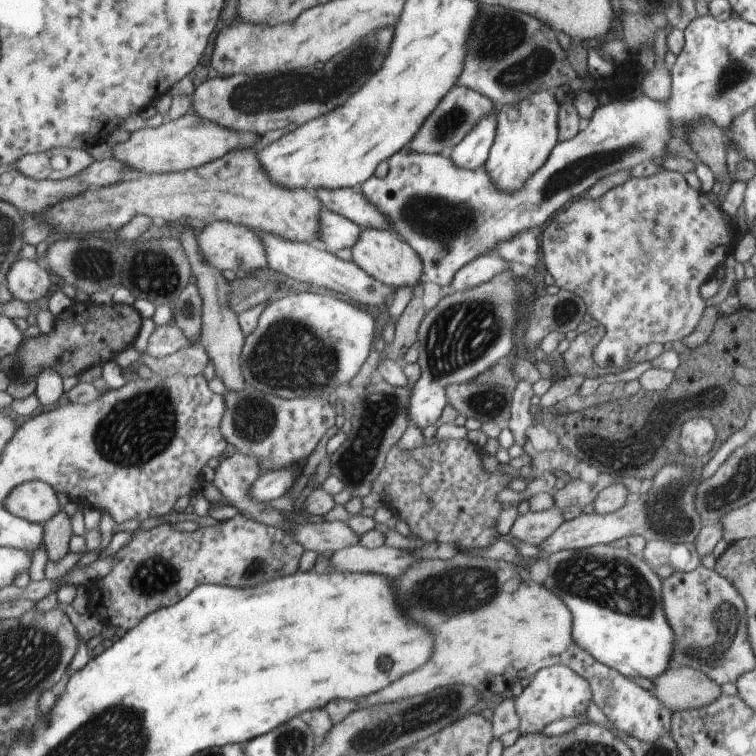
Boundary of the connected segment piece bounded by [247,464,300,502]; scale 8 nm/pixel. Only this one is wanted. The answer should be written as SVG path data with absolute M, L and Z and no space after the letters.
M297 464L289 468L281 468L277 472L260 474L255 478L255 482L251 482L247 498L253 502L269 502L269 500L277 499L291 488L291 484L299 474Z

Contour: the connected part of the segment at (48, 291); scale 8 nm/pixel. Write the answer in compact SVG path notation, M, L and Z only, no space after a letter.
M22 258L11 268L6 281L7 288L21 302L32 304L34 301L49 301L55 292L49 273L40 260Z

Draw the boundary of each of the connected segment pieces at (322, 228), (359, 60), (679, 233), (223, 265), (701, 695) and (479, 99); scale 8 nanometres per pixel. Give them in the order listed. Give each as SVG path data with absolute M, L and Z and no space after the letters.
M325 208L319 212L319 244L326 251L334 253L351 248L359 240L360 234L359 226L354 221Z
M393 24L389 28L381 28L377 33L363 38L357 46L331 56L321 69L313 66L269 72L266 75L234 74L228 77L211 74L210 78L198 85L190 98L189 111L223 128L235 132L257 132L259 136L269 130L285 128L289 124L297 127L307 124L323 116L325 112L331 112L333 108L345 104L347 98L353 96L381 68L391 40L394 39L396 26L397 24Z
M661 168L657 174L651 176L629 178L623 184L609 188L599 198L593 199L583 196L583 198L575 200L567 208L559 211L553 220L550 220L550 223L547 224L541 234L541 243L539 250L542 252L543 264L546 272L553 278L554 285L582 298L586 306L586 313L605 329L602 340L593 350L593 361L600 369L608 371L613 368L627 366L637 349L645 346L645 344L651 344L651 342L655 342L655 344L677 342L693 332L693 328L697 326L697 320L701 318L703 308L705 308L705 304L703 304L703 300L699 296L699 286L701 286L701 282L705 282L713 274L713 270L717 266L721 266L721 260L725 260L725 256L736 247L738 232L732 227L730 221L721 218L719 210L701 192L697 192L697 190L693 190L692 187L689 188L685 184L681 174Z
M211 222L209 225L204 225L202 230L199 230L197 238L197 248L201 252L201 258L205 260L205 264L219 271L243 270L248 272L255 268L266 268L267 258L263 248L263 240L258 234L243 226L231 224L231 222Z
M691 667L667 668L653 683L653 694L672 713L706 707L721 695L719 685L705 673Z
M465 86L451 87L449 94L435 107L433 114L425 120L417 134L407 144L409 152L417 152L417 154L448 153L462 142L463 136L466 136L467 132L470 132L481 118L493 114L496 107L498 106L494 105L490 98L476 90L465 88Z

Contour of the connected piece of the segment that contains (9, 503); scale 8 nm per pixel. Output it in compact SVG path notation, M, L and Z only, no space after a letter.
M45 481L21 484L7 496L3 506L15 516L42 525L62 510L57 491Z

